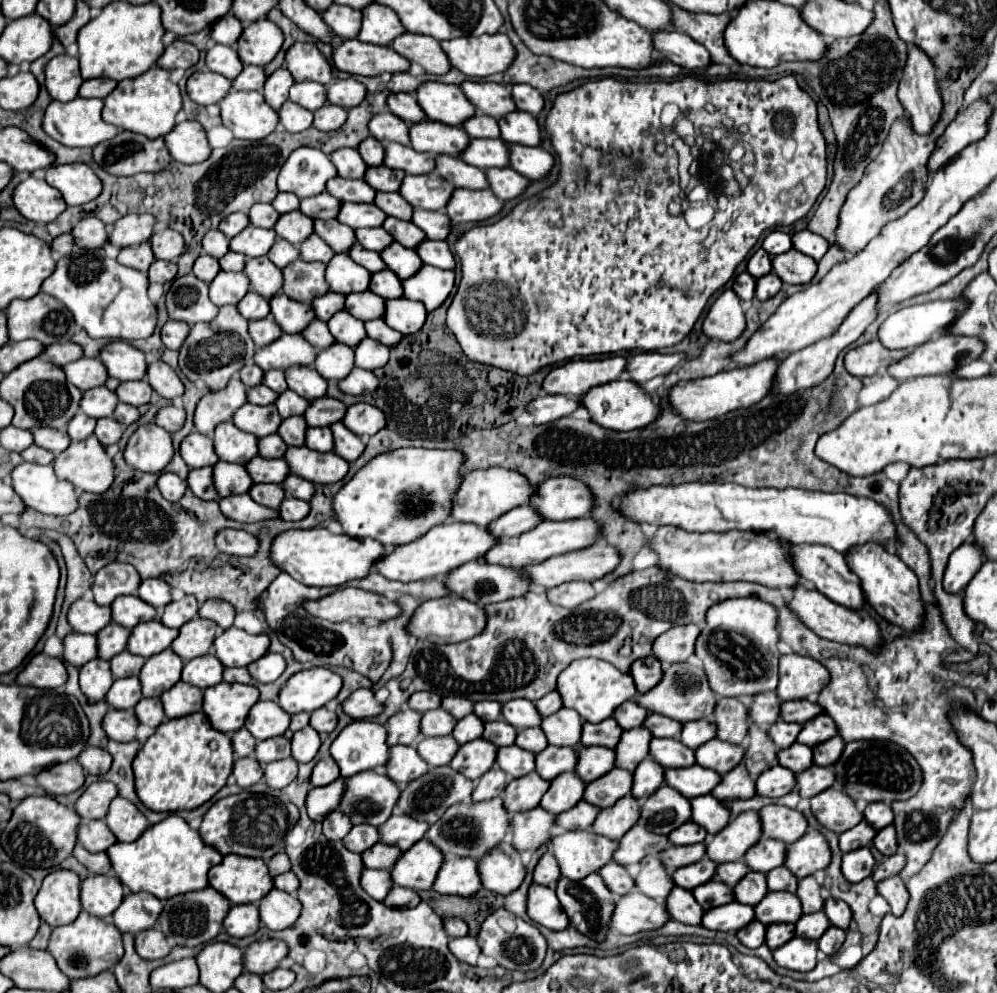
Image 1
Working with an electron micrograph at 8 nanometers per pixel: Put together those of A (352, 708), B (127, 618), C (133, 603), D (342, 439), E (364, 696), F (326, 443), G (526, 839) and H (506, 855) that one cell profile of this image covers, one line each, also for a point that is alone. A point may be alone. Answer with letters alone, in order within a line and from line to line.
A E
B C
D
F
G
H

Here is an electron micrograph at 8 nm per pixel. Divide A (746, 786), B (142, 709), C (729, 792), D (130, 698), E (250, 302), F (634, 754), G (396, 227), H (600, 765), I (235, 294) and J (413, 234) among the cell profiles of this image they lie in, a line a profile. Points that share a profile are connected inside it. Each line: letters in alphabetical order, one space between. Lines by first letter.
A C
B
D
E
F
G J
H
I

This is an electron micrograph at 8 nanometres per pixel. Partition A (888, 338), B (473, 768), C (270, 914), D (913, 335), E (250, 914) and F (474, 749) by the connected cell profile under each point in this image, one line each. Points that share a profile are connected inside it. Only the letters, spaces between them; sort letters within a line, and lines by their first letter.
A D
B F
C
E

